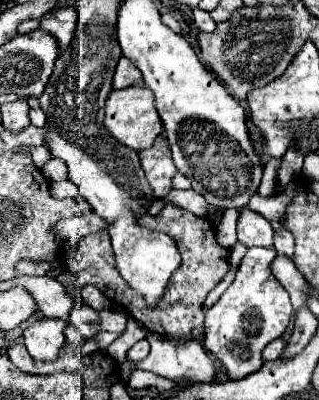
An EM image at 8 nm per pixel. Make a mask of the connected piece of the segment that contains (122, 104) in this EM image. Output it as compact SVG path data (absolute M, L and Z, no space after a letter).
M128 86L114 90L106 100L106 128L110 134L132 150L144 150L154 144L154 138L164 130L160 116L154 108L154 94L144 86Z

